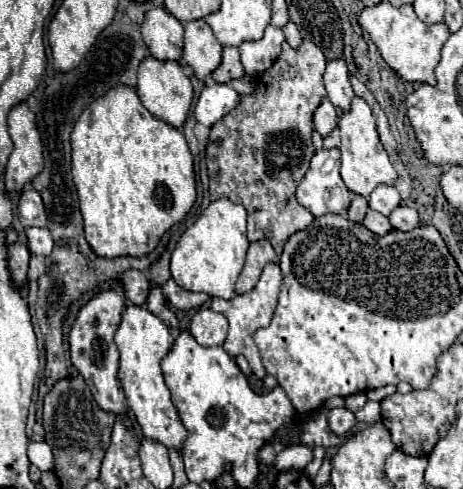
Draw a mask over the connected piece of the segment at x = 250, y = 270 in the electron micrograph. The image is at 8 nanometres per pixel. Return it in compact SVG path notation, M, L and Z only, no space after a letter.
M258 240L258 242L252 242L250 244L250 250L248 250L248 258L246 258L246 264L244 264L244 270L238 278L238 284L236 284L236 292L238 294L246 294L250 292L256 282L260 280L260 274L264 270L266 264L270 262L278 262L280 258L276 256L272 244L268 244L268 240Z

